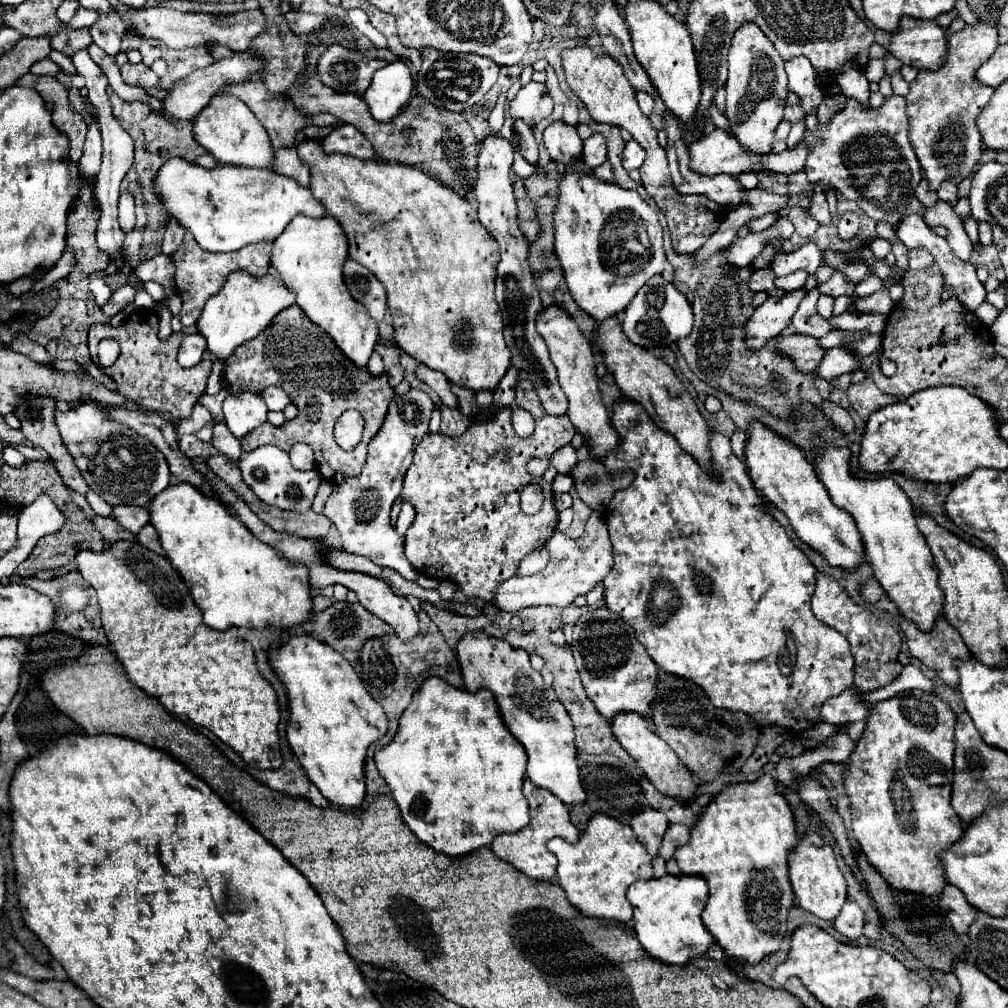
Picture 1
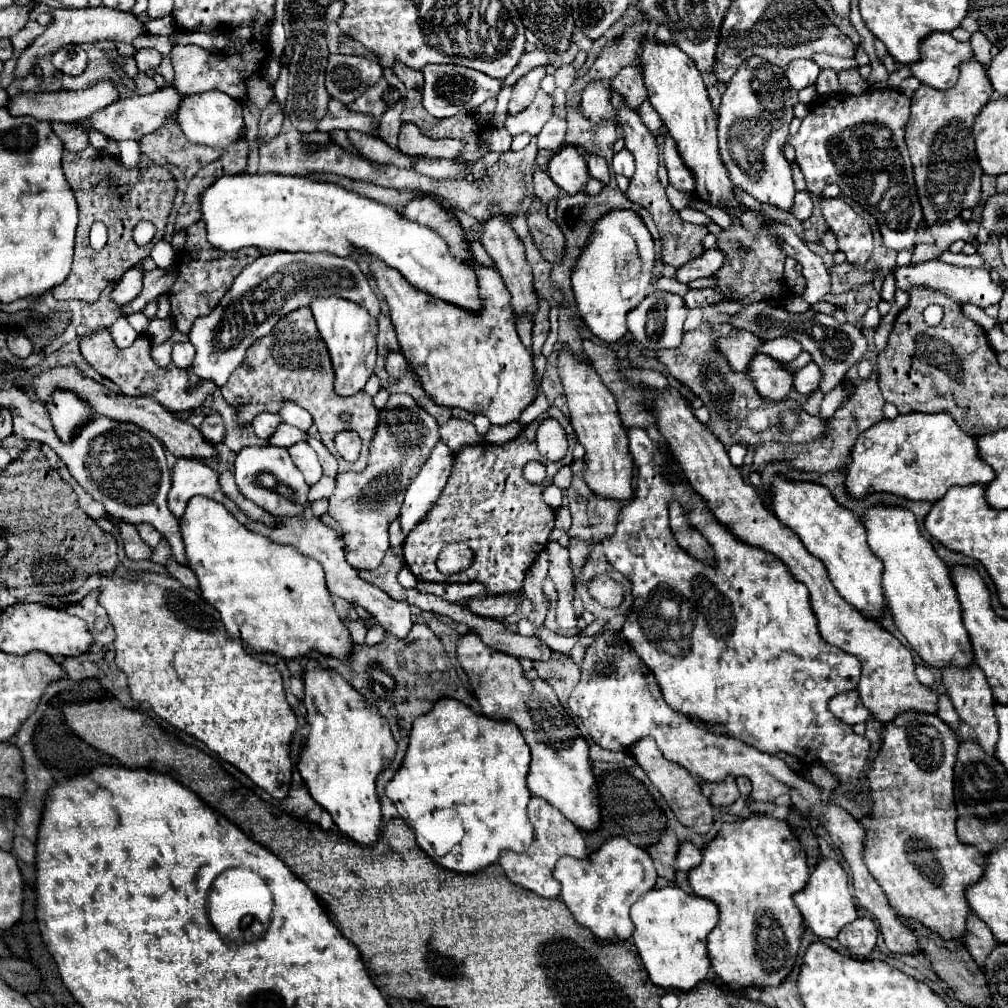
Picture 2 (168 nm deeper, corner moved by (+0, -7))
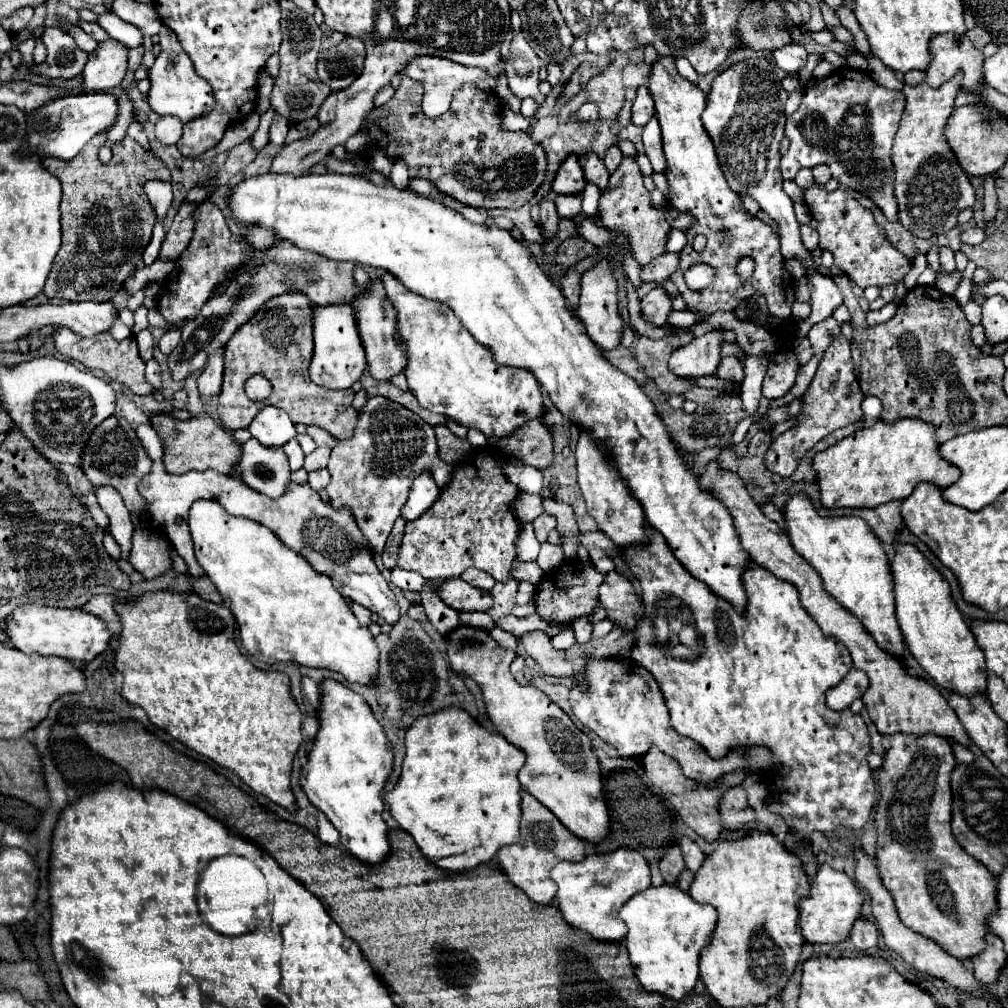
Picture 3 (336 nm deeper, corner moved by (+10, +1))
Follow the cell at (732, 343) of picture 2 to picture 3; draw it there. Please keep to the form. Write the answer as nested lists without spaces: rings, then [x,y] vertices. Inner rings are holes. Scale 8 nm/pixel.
[[[714,330],[700,338],[694,338],[682,348],[676,348],[668,360],[670,372],[680,378],[698,378],[714,374],[720,364],[720,344],[722,330]]]

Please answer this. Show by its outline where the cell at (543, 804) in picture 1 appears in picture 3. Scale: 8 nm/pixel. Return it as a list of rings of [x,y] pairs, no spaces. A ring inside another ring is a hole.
[[[522,794],[522,822],[520,822],[520,842],[504,846],[498,850],[498,864],[512,884],[526,892],[526,896],[538,904],[550,904],[556,896],[556,884],[550,880],[550,870],[560,860],[580,862],[586,856],[586,844],[570,830],[566,830],[558,818],[542,806],[532,794]]]

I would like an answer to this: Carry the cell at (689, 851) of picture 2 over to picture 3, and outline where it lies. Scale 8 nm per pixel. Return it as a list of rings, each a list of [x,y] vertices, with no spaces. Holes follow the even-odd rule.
[[[682,838],[680,840],[680,850],[682,850],[682,856],[684,856],[684,860],[686,860],[686,866],[688,866],[688,870],[690,872],[698,872],[700,870],[700,866],[702,866],[702,862],[704,862],[704,852],[698,848],[698,844],[696,842],[692,842],[690,838]]]

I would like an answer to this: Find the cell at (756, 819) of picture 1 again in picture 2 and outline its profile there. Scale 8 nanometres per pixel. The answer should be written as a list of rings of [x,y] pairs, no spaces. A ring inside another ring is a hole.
[[[750,814],[746,820],[736,820],[736,822],[724,822],[722,824],[722,830],[718,832],[718,836],[714,840],[710,840],[704,848],[702,848],[702,862],[694,868],[694,870],[688,870],[688,884],[692,886],[694,894],[698,896],[704,896],[708,900],[712,900],[716,906],[718,906],[718,912],[720,912],[720,920],[718,924],[714,926],[714,930],[708,934],[708,954],[710,954],[710,962],[712,962],[712,968],[714,972],[720,976],[720,980],[724,980],[724,984],[730,984],[732,988],[746,988],[746,986],[776,986],[780,984],[792,970],[794,962],[796,962],[796,954],[798,954],[798,946],[800,946],[800,936],[804,932],[804,922],[802,922],[802,914],[800,910],[796,908],[794,900],[792,900],[792,894],[802,890],[806,880],[810,876],[810,868],[806,864],[806,854],[798,842],[798,838],[794,836],[792,828],[788,826],[788,822],[784,820],[776,820],[774,816],[768,816],[768,814]]]

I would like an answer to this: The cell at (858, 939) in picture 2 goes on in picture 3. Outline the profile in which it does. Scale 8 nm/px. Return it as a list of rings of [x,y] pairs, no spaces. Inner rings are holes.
[[[860,918],[860,920],[854,924],[854,928],[852,928],[850,942],[852,942],[858,950],[874,948],[874,946],[878,944],[878,928],[876,928],[876,924]]]

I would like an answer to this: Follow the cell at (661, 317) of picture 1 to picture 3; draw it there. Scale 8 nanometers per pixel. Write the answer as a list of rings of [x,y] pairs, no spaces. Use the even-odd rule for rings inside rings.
[[[654,288],[640,300],[640,308],[642,308],[644,320],[656,326],[664,326],[668,314],[672,312],[672,302],[664,288]]]

